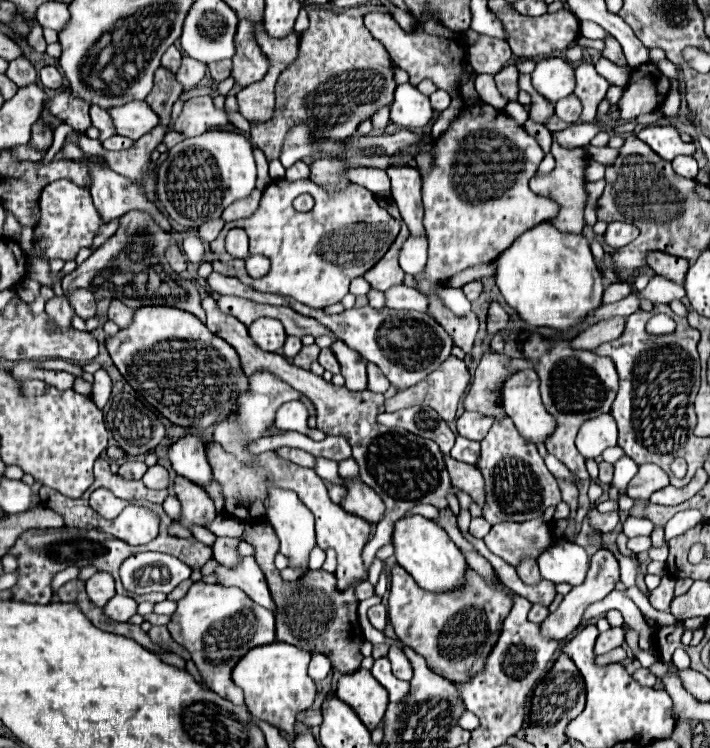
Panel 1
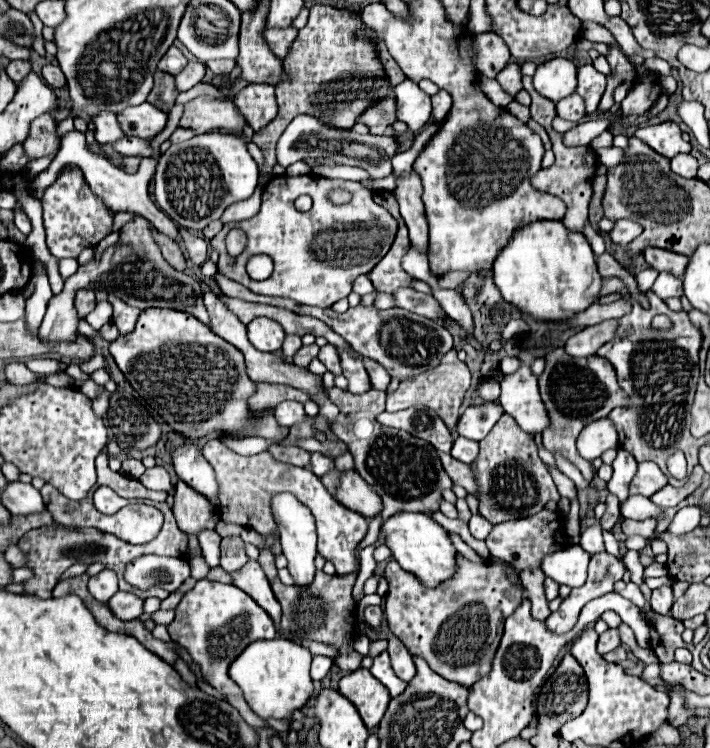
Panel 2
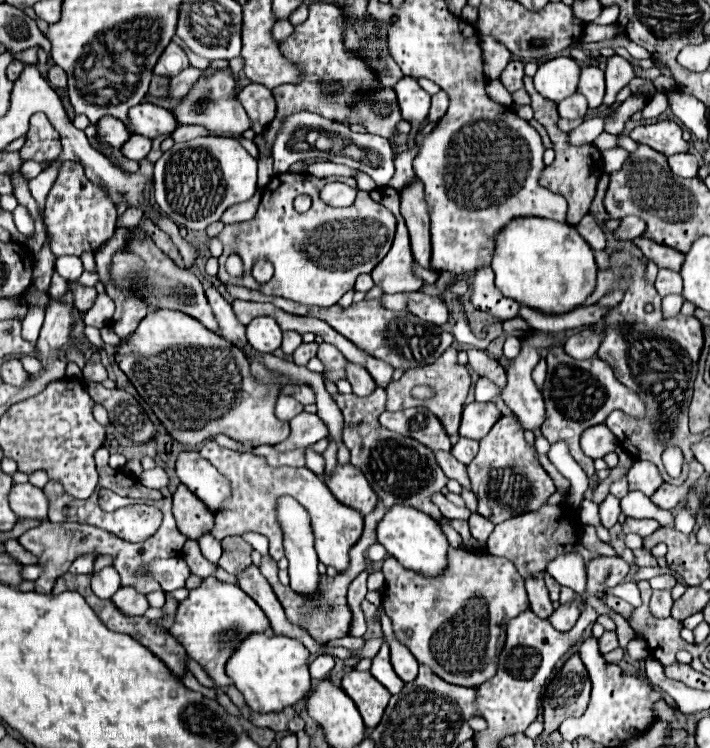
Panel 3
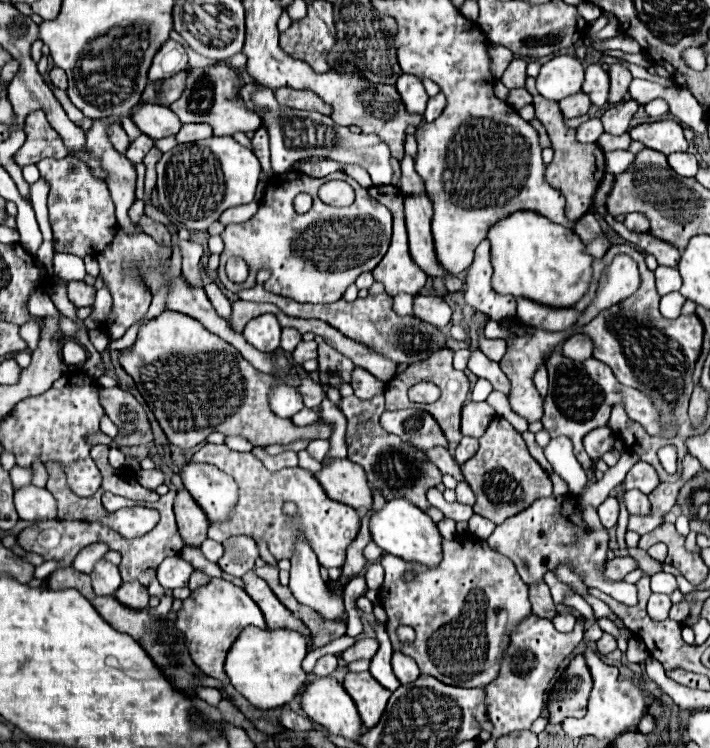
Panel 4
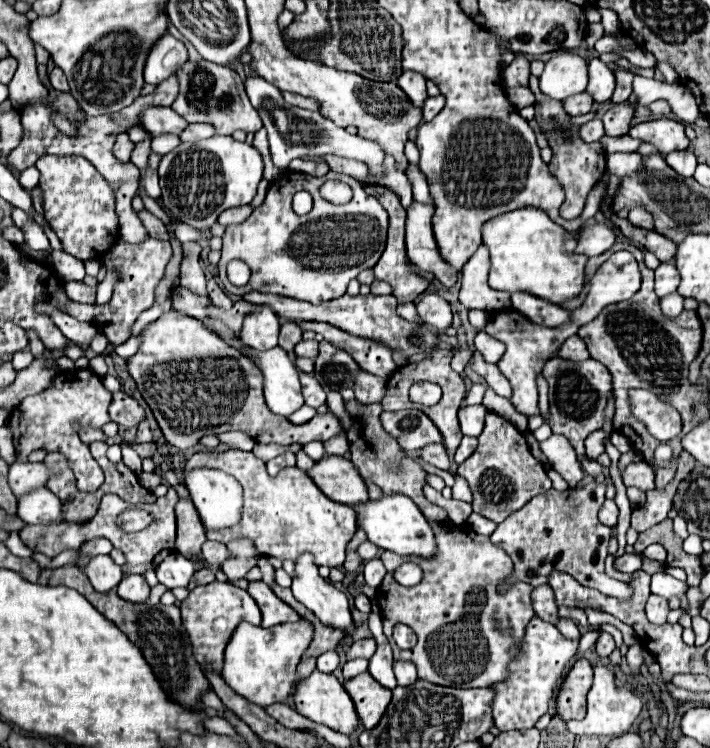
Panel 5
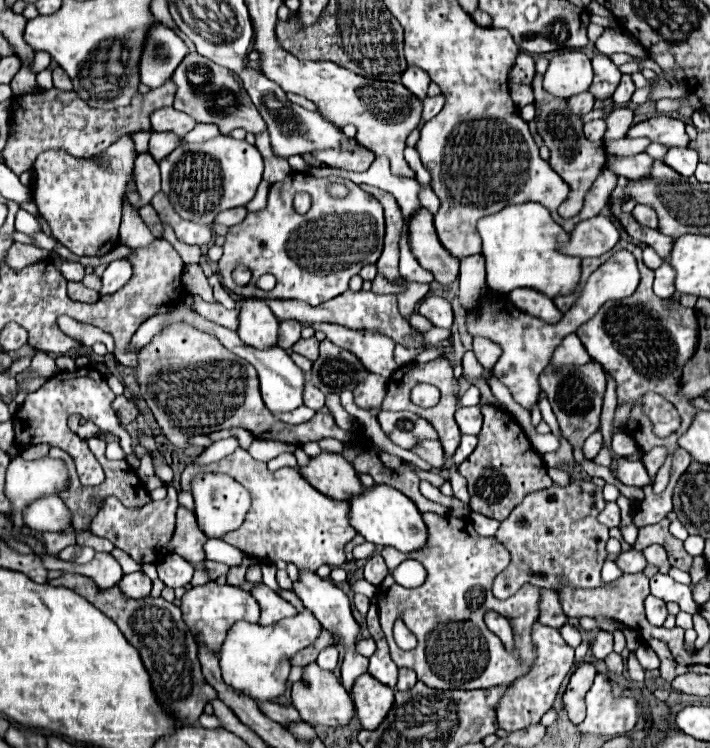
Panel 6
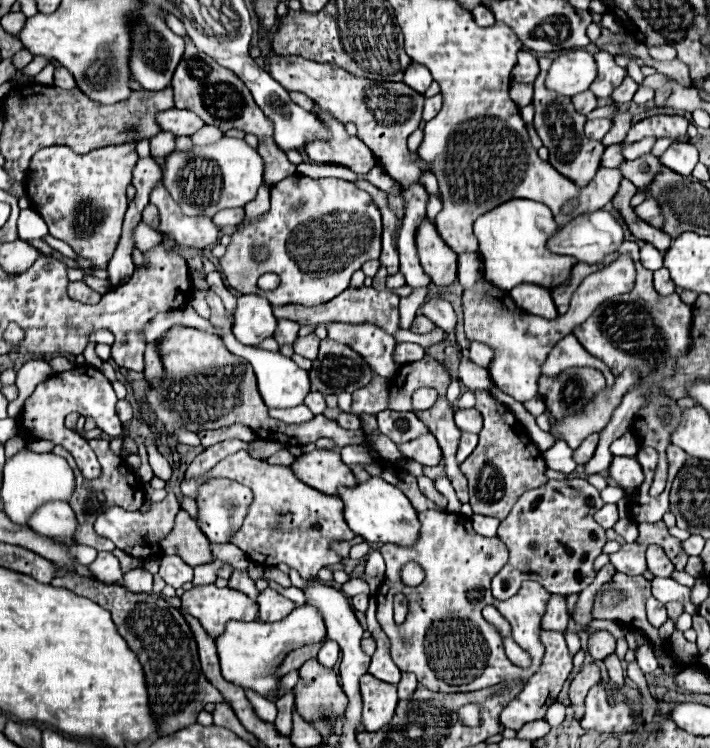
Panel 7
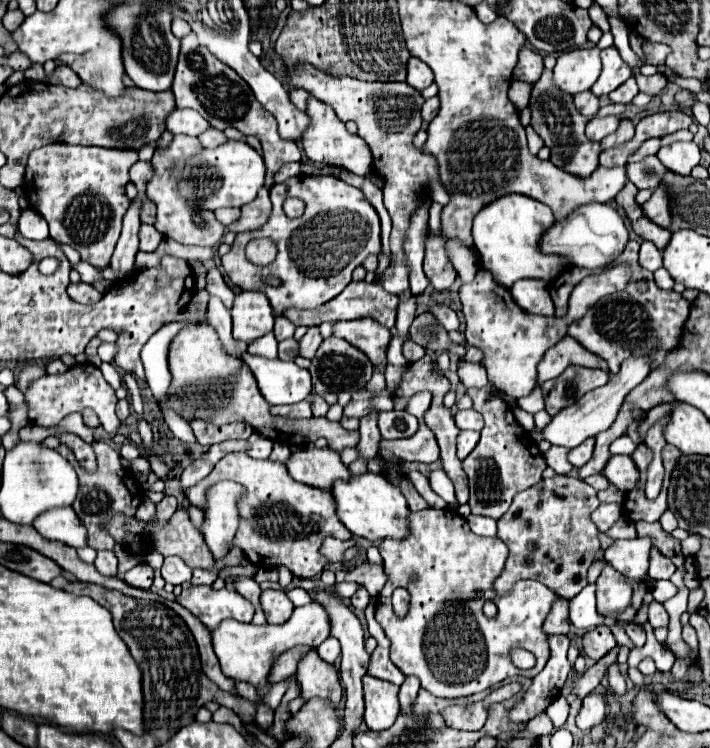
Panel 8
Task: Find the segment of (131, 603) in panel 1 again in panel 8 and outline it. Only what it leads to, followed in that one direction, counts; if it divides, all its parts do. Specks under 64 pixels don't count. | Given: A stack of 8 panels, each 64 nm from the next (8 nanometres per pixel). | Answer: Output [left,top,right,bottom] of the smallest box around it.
[124,564,154,590]

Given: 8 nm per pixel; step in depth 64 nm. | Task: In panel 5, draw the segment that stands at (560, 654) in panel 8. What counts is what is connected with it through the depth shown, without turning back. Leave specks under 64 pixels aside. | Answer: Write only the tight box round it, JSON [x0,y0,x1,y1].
[492,618,578,732]

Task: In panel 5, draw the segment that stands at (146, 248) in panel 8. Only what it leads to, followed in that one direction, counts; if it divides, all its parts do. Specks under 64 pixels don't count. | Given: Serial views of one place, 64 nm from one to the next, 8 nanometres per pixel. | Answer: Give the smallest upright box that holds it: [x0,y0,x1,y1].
[8,76,178,244]

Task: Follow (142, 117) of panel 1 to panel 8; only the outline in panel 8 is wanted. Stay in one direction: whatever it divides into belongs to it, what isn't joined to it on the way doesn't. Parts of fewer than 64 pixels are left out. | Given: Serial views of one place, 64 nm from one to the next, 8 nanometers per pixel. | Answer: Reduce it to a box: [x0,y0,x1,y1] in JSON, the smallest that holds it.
[166,108,210,136]

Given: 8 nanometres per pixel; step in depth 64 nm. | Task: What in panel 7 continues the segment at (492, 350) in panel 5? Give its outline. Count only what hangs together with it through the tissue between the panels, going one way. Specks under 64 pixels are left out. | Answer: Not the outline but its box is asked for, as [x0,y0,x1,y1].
[470,342,492,368]

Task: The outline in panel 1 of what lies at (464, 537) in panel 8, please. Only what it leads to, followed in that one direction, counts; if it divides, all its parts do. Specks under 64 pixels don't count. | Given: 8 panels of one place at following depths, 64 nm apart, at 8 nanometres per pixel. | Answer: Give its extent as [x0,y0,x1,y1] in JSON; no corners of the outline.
[388,564,512,682]

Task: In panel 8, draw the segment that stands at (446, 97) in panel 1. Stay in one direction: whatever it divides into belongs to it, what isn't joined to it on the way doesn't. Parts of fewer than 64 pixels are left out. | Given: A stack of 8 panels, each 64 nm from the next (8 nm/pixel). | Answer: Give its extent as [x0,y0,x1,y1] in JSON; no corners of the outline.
[422,96,440,122]

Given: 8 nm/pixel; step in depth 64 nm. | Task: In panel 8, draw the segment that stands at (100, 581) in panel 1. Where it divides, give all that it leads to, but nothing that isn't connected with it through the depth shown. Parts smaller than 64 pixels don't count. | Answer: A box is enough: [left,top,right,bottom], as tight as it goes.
[94,550,118,576]

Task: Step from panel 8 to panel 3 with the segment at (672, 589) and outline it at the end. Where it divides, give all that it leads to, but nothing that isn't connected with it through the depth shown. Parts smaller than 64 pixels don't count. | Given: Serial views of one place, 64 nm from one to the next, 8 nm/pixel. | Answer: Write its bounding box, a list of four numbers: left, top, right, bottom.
[650,574,676,590]

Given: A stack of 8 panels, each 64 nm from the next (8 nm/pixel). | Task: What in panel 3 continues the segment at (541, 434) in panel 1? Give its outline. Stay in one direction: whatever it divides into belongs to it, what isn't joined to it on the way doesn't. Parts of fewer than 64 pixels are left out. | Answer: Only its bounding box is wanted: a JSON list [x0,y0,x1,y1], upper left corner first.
[502,334,554,430]

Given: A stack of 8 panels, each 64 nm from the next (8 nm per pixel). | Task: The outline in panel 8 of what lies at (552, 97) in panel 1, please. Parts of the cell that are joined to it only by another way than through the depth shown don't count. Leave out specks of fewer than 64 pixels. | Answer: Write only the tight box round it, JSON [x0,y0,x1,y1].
[554,46,602,94]

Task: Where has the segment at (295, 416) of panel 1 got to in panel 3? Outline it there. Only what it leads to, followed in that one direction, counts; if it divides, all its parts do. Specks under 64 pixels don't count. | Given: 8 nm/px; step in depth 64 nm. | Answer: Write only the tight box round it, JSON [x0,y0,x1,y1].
[276,394,304,420]

